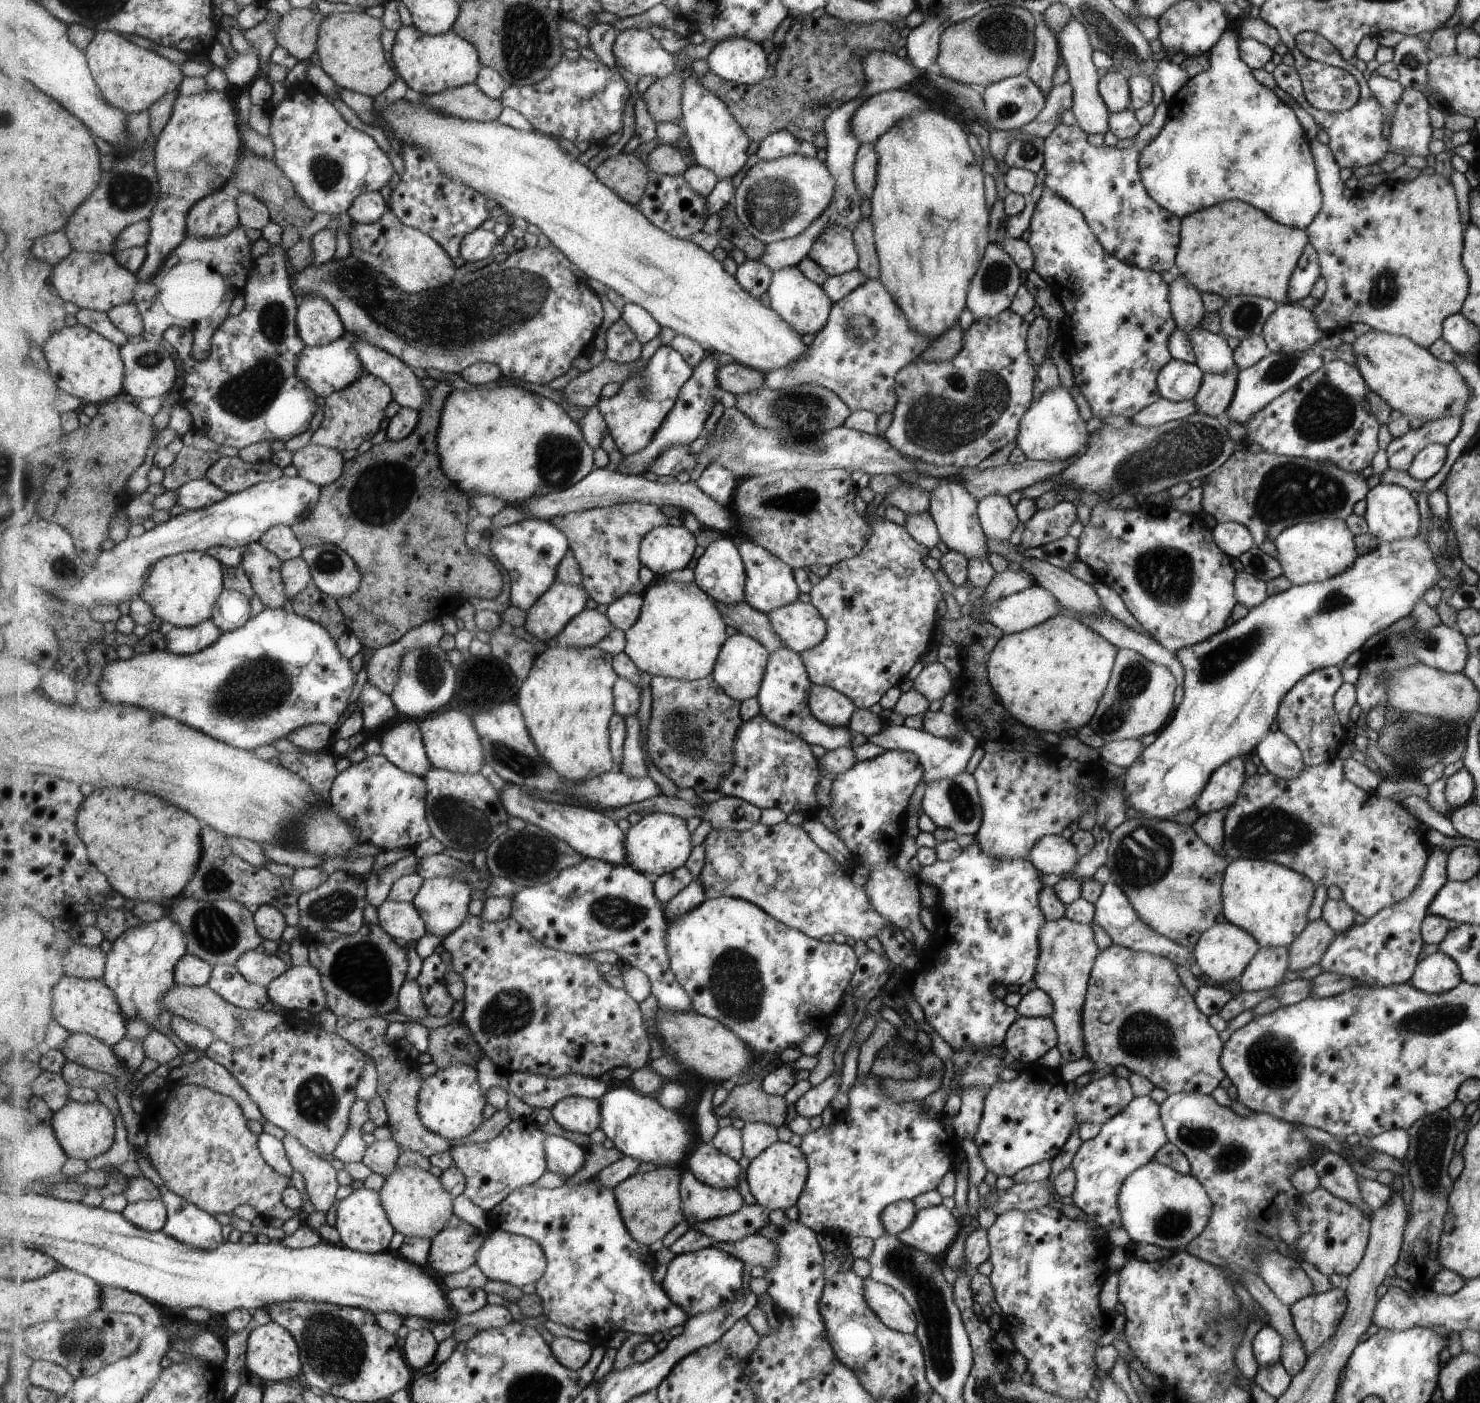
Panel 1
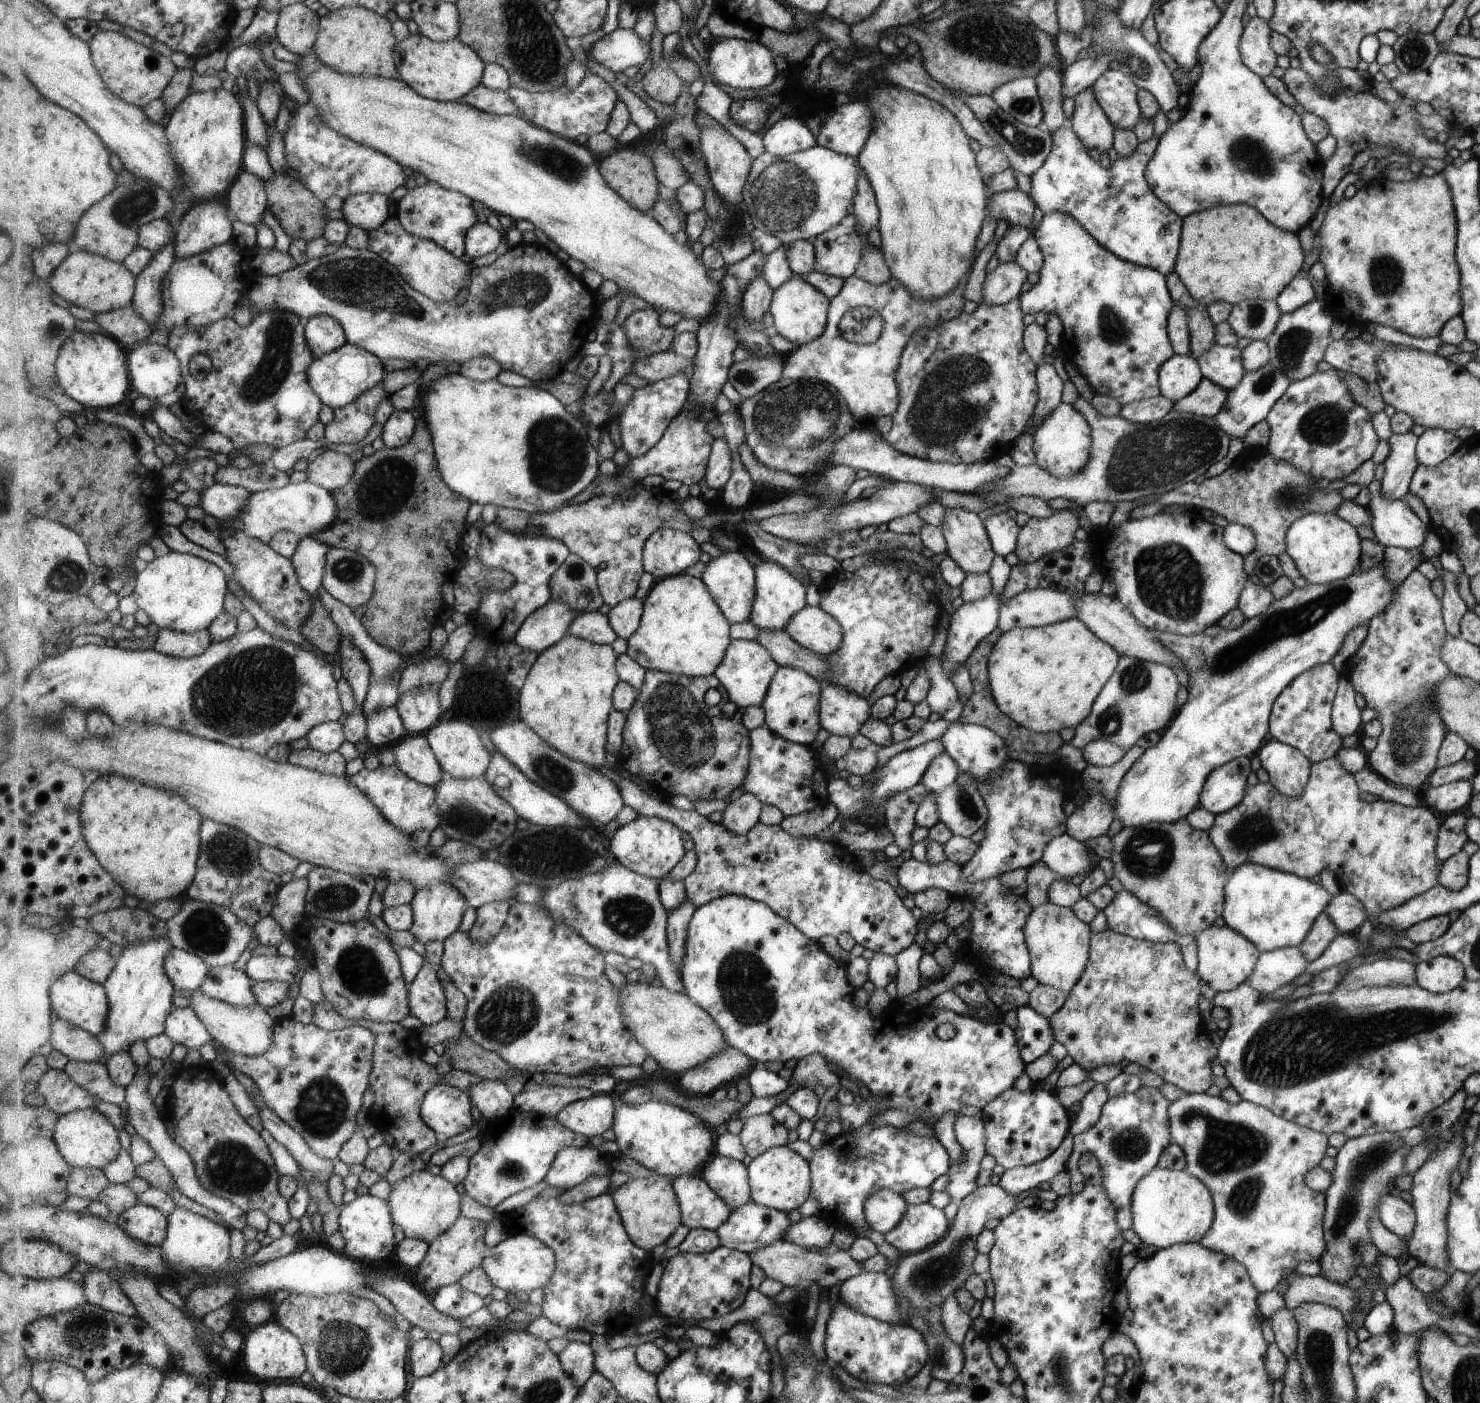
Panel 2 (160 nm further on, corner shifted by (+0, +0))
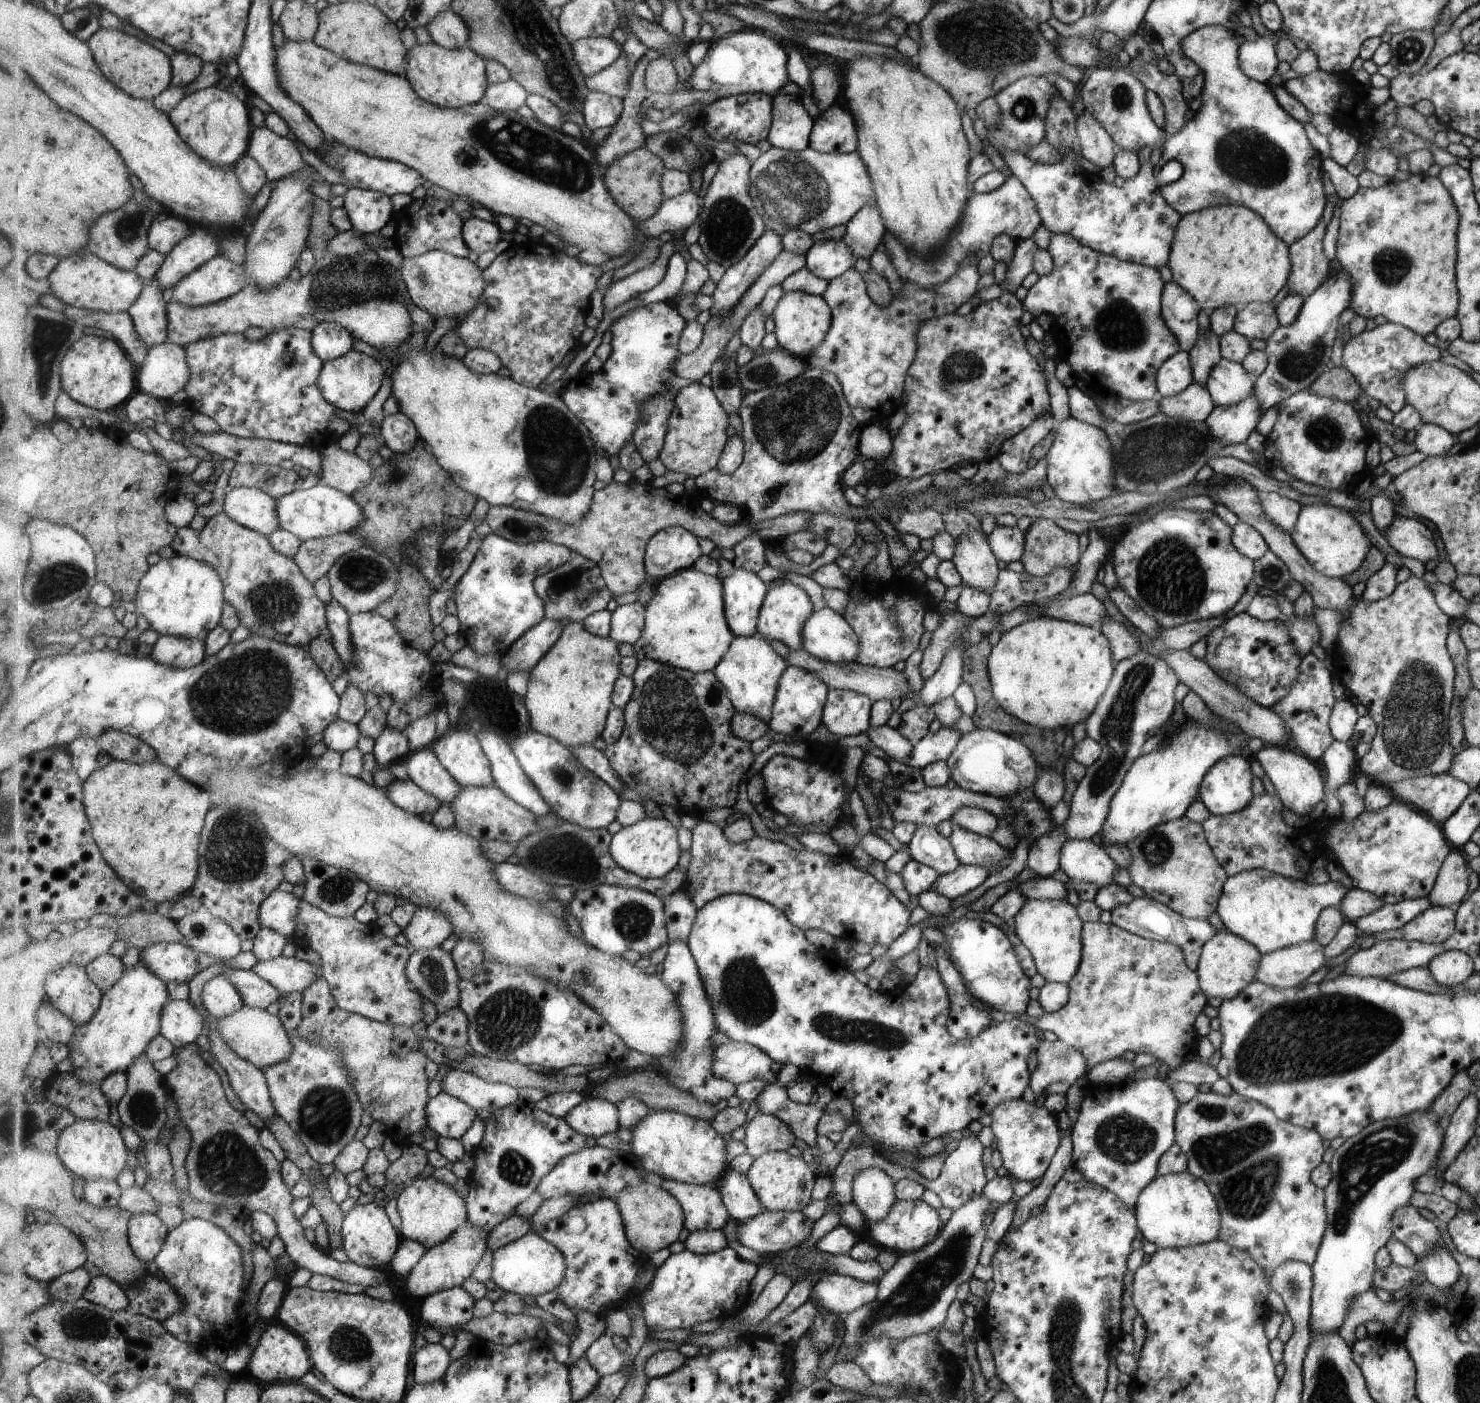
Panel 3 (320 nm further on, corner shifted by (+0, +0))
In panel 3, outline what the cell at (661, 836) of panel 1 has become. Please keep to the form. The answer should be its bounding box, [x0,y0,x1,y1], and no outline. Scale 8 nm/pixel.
[610,816,682,879]

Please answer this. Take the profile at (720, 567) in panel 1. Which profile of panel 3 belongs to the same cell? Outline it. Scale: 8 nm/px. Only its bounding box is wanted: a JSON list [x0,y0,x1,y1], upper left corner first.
[722,567,769,637]

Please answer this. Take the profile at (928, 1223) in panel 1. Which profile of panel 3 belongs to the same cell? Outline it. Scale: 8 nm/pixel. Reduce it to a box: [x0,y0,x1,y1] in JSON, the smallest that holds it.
[867,1199,941,1255]

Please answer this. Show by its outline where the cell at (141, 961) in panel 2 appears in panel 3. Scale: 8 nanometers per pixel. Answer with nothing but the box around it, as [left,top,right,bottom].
[70,960,169,1083]

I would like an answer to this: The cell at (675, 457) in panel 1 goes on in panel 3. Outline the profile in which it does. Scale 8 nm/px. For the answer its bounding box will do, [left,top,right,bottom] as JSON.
[659,381,730,478]

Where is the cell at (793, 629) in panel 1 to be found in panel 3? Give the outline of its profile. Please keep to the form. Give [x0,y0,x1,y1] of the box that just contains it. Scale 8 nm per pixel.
[804,607,858,665]

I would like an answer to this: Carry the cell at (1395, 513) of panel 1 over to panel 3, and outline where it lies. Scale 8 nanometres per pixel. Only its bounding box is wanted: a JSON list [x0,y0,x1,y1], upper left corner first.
[1383,516,1438,565]

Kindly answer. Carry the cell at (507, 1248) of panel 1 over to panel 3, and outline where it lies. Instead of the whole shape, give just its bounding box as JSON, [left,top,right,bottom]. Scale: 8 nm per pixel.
[491,1232,568,1297]

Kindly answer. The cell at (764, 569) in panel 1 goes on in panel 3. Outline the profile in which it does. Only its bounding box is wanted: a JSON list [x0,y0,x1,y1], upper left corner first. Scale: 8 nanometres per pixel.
[758,581,813,651]

